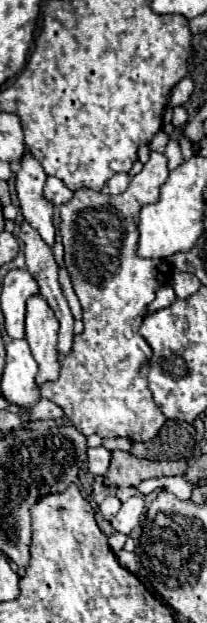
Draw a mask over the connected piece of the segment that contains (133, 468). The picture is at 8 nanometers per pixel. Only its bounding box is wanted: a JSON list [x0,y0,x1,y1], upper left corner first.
[105,452,187,488]

